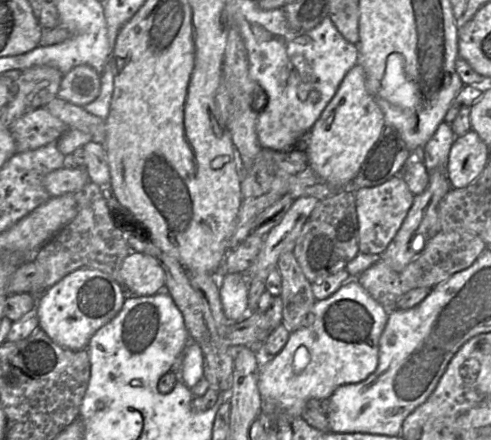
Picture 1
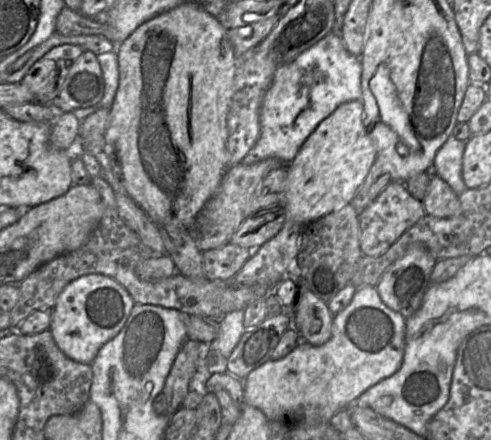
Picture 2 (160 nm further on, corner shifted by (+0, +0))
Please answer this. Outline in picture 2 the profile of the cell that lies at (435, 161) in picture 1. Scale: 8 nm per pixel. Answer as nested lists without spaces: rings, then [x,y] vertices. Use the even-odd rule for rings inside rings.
[[[451,134],[437,151],[433,161],[436,175],[441,177],[457,194],[468,189],[462,178],[462,159],[466,142],[458,140]]]

